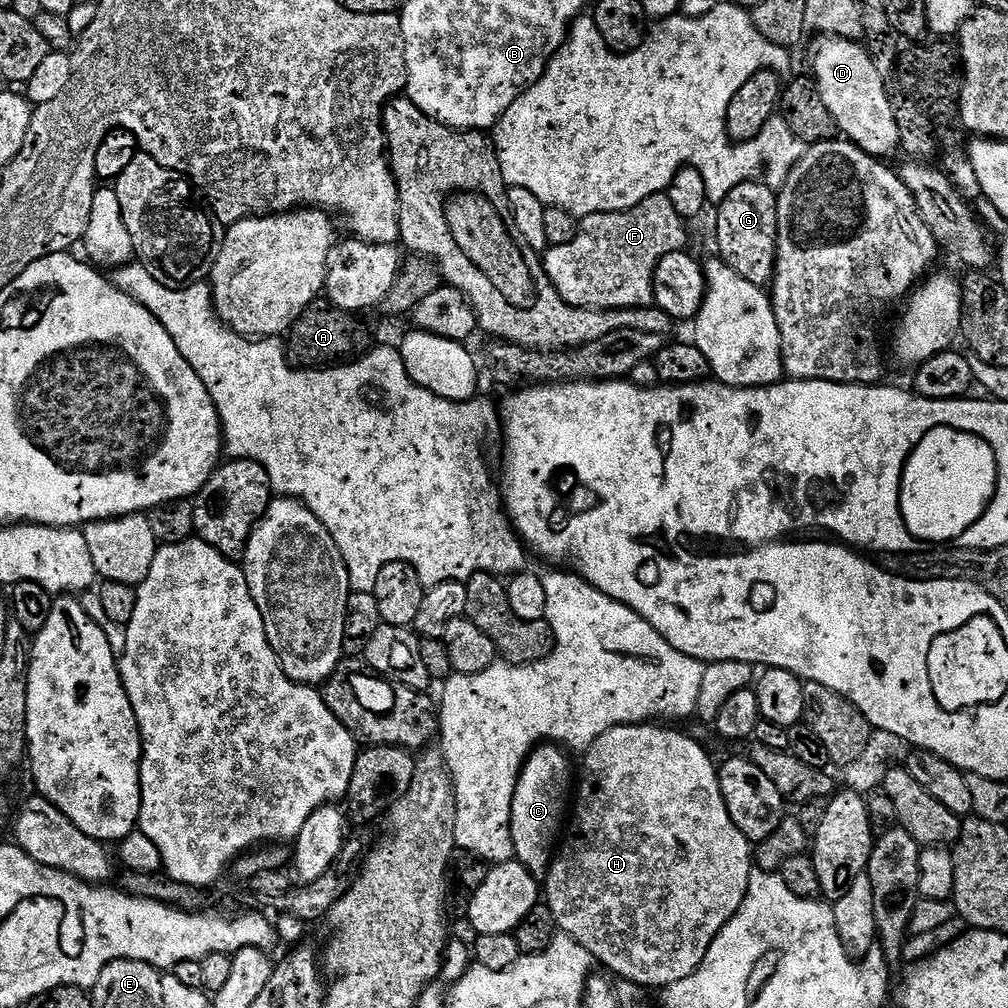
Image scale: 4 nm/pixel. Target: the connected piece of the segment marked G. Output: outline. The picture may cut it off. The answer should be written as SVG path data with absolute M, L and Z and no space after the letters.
M746 180L734 186L726 199L719 201L720 209L716 212L716 244L720 247L719 259L730 265L746 282L761 286L771 285L772 274L776 270L776 243L778 242L778 196L773 189L761 184L758 180Z

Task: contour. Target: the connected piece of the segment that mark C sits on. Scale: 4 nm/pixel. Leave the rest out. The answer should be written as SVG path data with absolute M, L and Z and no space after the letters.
M547 743L535 748L521 770L518 786L514 790L510 814L514 858L537 878L543 877L551 866L554 849L566 824L564 811L567 808L569 811L570 797L574 792L574 768L572 772L572 764L568 759L569 753L557 745Z

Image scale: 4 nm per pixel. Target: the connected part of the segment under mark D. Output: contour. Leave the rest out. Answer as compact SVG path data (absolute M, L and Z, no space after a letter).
M819 35L812 44L810 72L826 108L834 114L841 133L851 143L877 158L888 158L884 156L900 148L898 122L894 120L884 80L863 43Z

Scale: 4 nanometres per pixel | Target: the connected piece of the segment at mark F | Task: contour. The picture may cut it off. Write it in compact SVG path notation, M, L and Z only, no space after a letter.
M659 192L642 202L638 202L638 206L634 206L625 212L599 212L598 214L590 214L583 217L579 221L574 242L566 242L566 246L558 246L557 248L549 247L548 251L543 253L542 263L546 274L550 278L550 282L558 290L558 294L570 306L575 308L593 308L599 312L618 312L622 308L651 308L656 298L654 294L654 274L656 273L656 268L660 264L660 260L666 258L667 255L685 251L686 245L684 243L688 240L688 232L684 229L684 226L686 226L686 220L679 216L677 210L674 210L674 205L668 197L668 193Z

